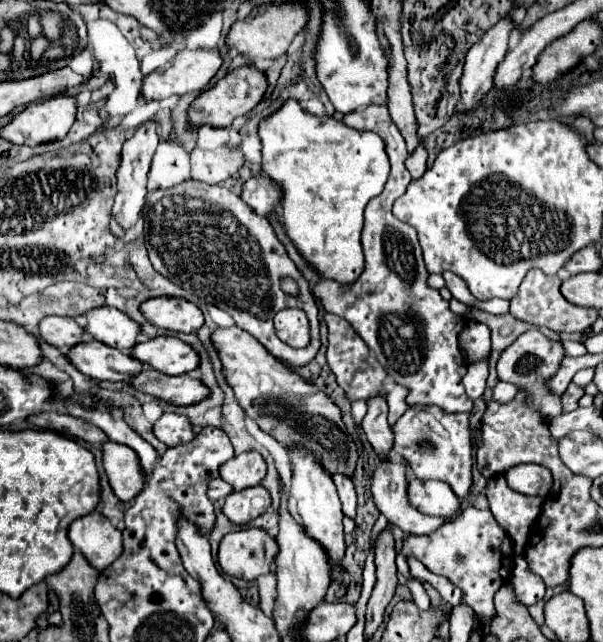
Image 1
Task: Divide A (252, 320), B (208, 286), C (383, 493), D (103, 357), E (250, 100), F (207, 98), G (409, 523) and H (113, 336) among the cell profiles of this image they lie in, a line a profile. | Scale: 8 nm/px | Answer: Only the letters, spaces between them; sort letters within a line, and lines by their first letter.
A B
C G
D
E F
H

